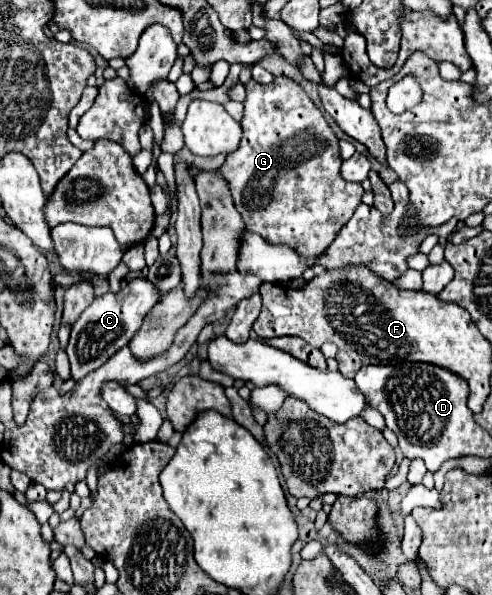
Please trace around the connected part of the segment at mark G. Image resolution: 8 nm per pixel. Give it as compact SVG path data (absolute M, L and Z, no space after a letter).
M277 77L269 85L249 81L245 85L245 113L243 113L243 139L237 151L219 167L225 179L231 183L237 211L243 215L245 227L251 233L261 235L273 245L289 245L303 259L317 257L355 213L365 189L361 183L353 183L341 177L341 153L339 139L325 121L317 105L307 97L299 83L289 77Z

